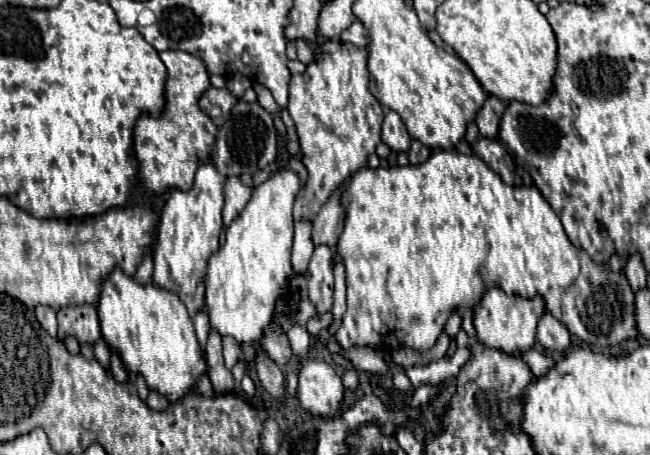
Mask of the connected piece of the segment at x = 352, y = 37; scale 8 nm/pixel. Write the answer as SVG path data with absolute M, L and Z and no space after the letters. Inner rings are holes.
M358 19L340 34L339 39L341 42L348 42L361 48L364 47L364 45L366 45L367 48L370 44L368 30L362 25L362 23L360 23L360 21L358 21Z

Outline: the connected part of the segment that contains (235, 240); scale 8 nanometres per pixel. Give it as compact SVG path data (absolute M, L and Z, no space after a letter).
M292 171L276 173L258 185L244 211L228 227L222 247L208 259L202 311L208 315L210 331L218 331L222 337L234 337L242 345L260 339L270 325L276 299L282 297L292 277L292 205L298 189L300 179Z

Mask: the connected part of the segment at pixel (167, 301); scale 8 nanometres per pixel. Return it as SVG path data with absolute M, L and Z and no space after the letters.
M116 269L100 285L96 311L108 349L120 355L126 371L144 375L148 387L158 389L170 403L188 395L196 379L206 373L206 361L198 349L192 319L178 295L152 283L136 283Z

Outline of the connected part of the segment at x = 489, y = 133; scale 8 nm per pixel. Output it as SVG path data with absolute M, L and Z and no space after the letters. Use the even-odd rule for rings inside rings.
M488 95L486 103L480 107L480 111L476 115L480 135L494 139L498 135L498 123L500 123L502 113L504 113L504 103L500 99L496 99L494 95Z

